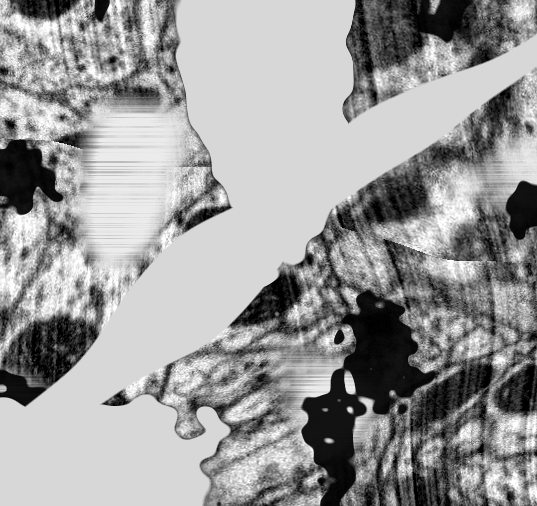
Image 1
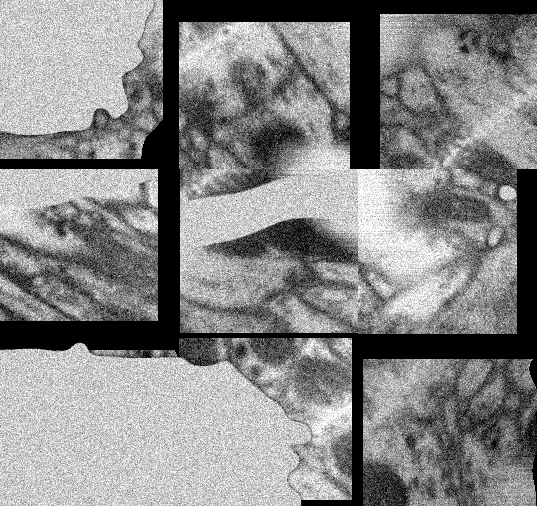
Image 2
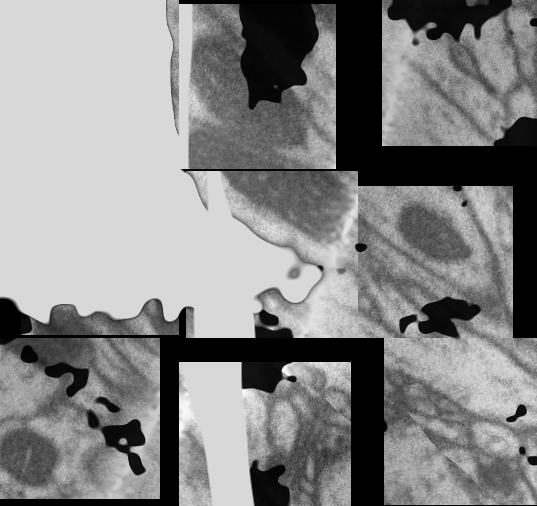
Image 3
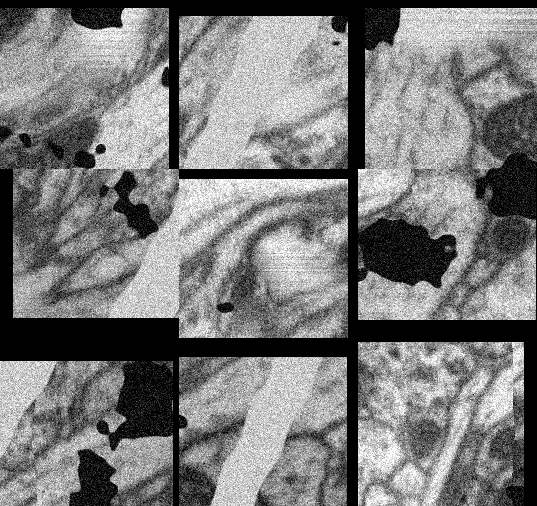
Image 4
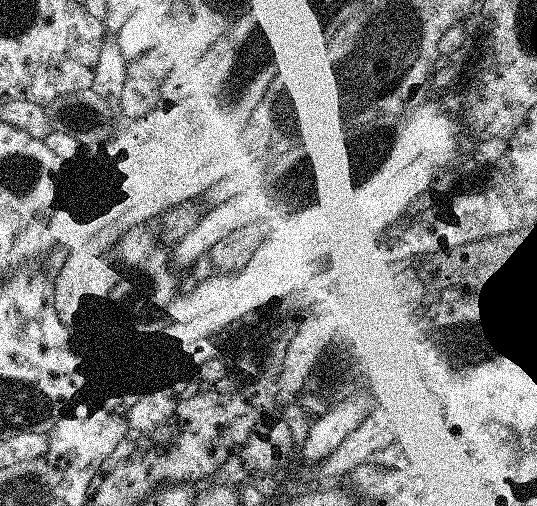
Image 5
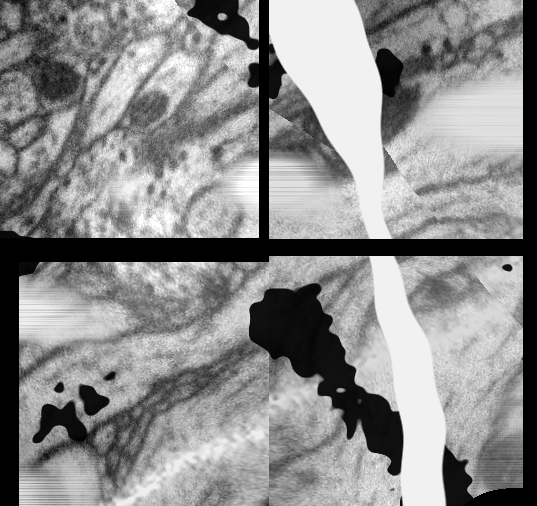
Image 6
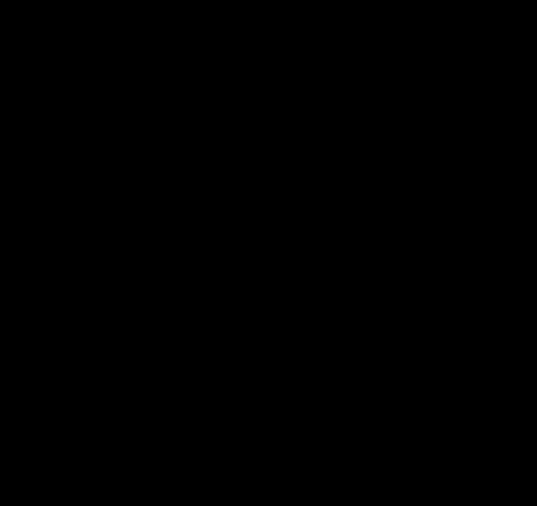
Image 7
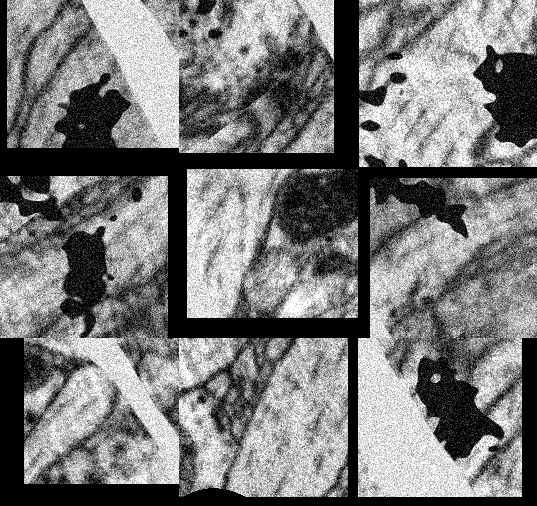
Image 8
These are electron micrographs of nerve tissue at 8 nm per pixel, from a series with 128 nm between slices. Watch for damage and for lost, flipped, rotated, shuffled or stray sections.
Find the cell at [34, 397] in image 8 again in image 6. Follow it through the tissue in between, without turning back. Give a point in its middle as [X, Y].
[41, 155]

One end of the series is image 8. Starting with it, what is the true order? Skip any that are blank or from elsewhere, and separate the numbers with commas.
8, 6, 4, 3, 5, 1, 2

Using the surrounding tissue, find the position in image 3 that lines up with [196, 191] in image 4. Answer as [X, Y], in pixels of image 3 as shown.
[269, 233]

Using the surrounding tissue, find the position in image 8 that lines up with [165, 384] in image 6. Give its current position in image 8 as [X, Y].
[283, 127]

